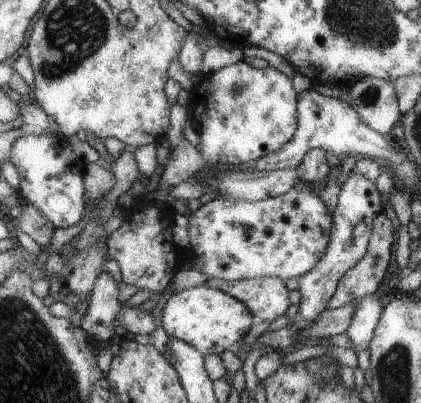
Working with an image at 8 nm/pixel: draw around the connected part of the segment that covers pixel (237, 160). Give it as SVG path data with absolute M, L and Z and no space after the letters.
M244 59L202 76L196 90L190 95L188 108L189 117L199 134L193 141L205 163L226 169L237 168L241 164L256 162L264 154L280 150L297 130L297 96L293 82L280 70L269 65L260 70L250 66Z

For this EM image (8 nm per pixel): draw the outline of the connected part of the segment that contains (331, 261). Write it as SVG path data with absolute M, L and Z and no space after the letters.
M354 174L344 180L338 195L338 204L332 215L334 218L334 232L330 236L330 244L324 252L324 256L316 262L316 266L304 276L297 279L298 290L302 295L299 304L299 317L310 324L318 320L318 316L324 312L328 300L336 292L340 278L349 272L366 254L368 244L374 226L374 218L383 212L381 193L378 188L362 174Z

